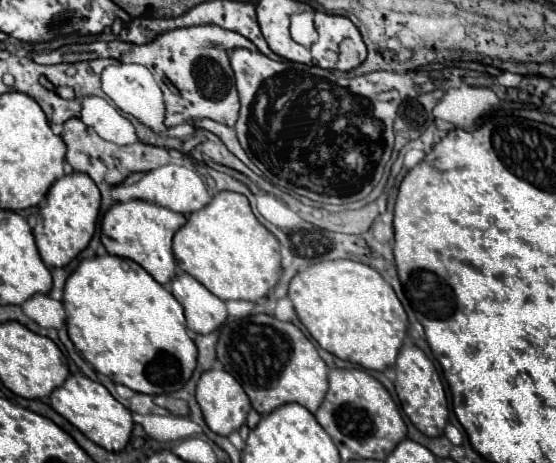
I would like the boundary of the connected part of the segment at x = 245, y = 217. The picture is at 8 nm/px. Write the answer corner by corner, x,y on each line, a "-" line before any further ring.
235,191
217,193
209,205
205,205
201,211
195,211
193,215
189,215
187,223
173,237
173,253
175,253
175,261
177,261
179,269
193,275
213,295
217,295
223,301
229,301
229,299
259,301
261,297
269,295
269,291
279,281
279,273
281,273
279,241
267,227
263,227
257,221
247,197
241,193
235,193

